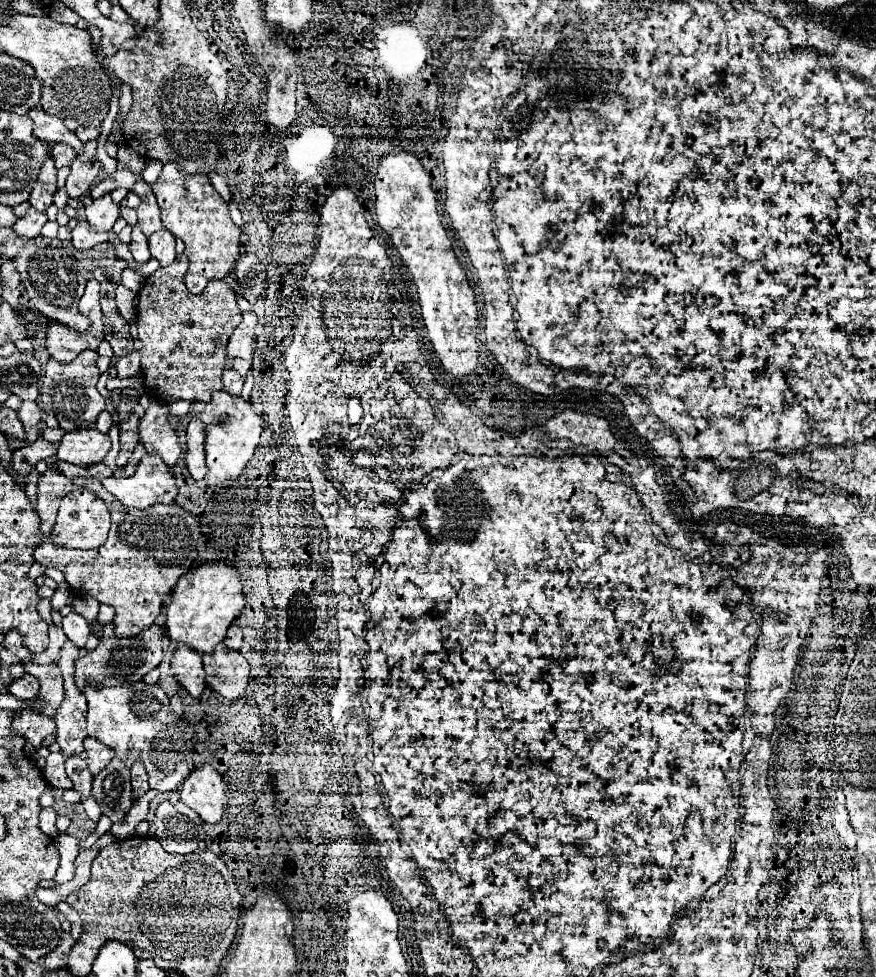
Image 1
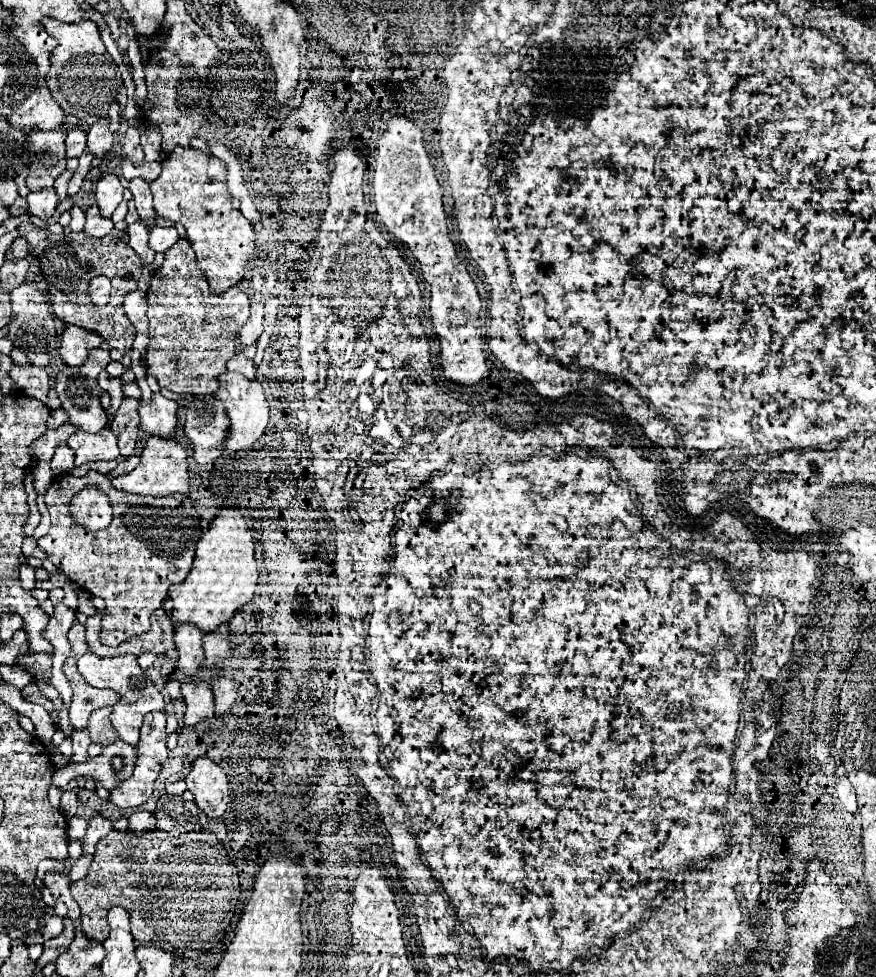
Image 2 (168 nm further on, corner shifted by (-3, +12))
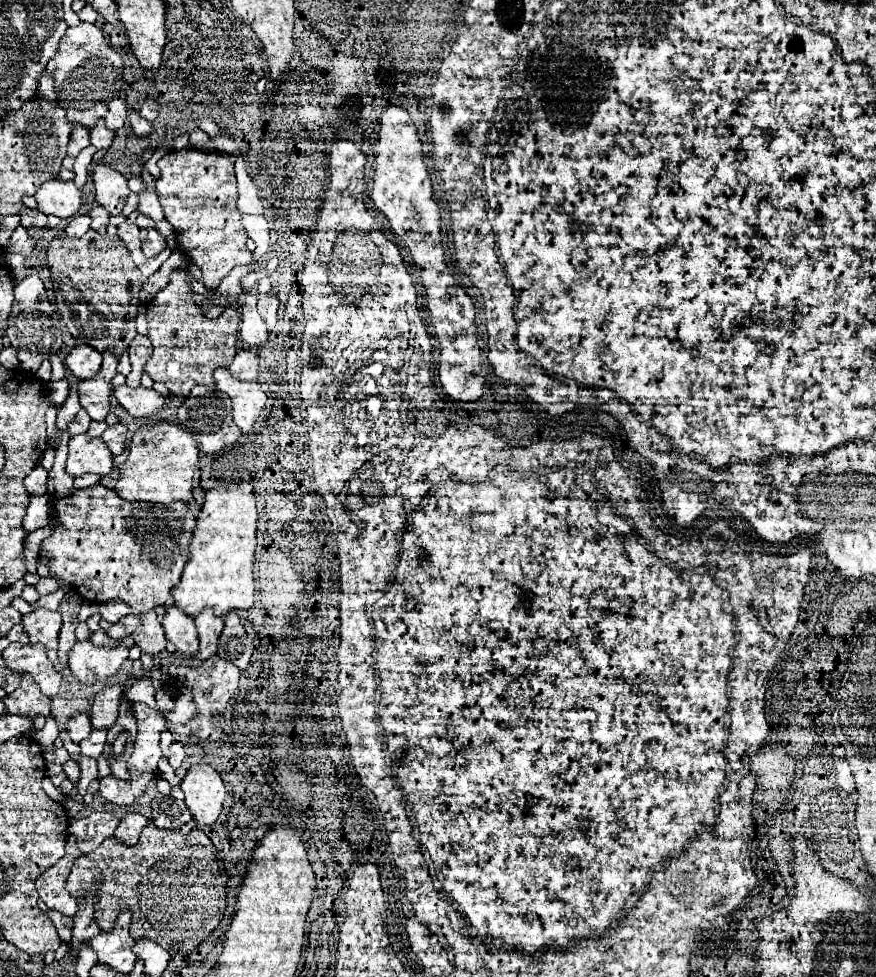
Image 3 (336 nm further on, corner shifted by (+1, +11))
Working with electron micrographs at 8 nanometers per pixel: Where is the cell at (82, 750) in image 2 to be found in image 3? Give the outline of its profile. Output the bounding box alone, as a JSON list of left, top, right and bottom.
[66,712,92,744]

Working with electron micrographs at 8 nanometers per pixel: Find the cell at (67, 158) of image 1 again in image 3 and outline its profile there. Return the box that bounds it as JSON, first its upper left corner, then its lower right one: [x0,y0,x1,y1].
[68,126,90,158]

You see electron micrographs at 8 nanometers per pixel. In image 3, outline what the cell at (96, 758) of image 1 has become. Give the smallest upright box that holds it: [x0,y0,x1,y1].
[90,684,122,728]

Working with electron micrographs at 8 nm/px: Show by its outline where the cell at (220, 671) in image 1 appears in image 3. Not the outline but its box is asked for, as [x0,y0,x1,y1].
[196,608,224,660]

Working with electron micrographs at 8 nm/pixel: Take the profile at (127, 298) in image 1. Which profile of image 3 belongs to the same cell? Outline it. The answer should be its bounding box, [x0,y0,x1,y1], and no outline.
[126,334,152,386]

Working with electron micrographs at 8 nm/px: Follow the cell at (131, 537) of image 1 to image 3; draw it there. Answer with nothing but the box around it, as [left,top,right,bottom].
[40,490,196,616]

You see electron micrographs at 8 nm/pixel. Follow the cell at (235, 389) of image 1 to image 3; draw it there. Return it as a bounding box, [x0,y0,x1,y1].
[228,350,258,380]

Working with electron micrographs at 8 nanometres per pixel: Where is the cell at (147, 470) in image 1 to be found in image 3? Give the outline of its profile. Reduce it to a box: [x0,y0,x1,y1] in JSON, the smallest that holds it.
[114,422,200,502]

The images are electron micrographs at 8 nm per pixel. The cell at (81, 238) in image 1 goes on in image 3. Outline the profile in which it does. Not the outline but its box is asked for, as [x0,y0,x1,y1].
[90,206,110,234]

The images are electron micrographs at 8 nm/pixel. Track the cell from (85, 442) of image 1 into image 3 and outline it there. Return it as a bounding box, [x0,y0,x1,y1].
[66,434,112,476]

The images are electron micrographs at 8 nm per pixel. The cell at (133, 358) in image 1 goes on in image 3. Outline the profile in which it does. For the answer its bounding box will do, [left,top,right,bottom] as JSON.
[114,386,164,418]

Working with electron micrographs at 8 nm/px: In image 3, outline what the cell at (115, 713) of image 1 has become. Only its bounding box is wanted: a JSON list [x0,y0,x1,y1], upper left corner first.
[70,644,128,684]

